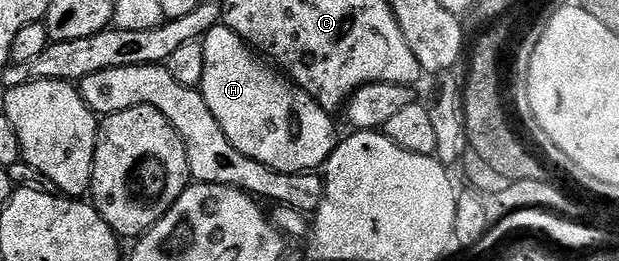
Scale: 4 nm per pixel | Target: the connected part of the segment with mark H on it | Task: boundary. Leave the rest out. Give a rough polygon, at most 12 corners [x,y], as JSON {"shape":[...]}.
{"shape":[[228,26],[203,99],[229,144],[277,172],[326,167],[329,111]]}

